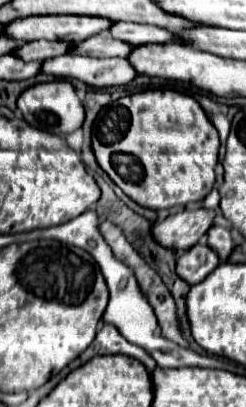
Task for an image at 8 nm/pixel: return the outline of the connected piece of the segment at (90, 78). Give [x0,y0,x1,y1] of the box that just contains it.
[41,55,137,87]

